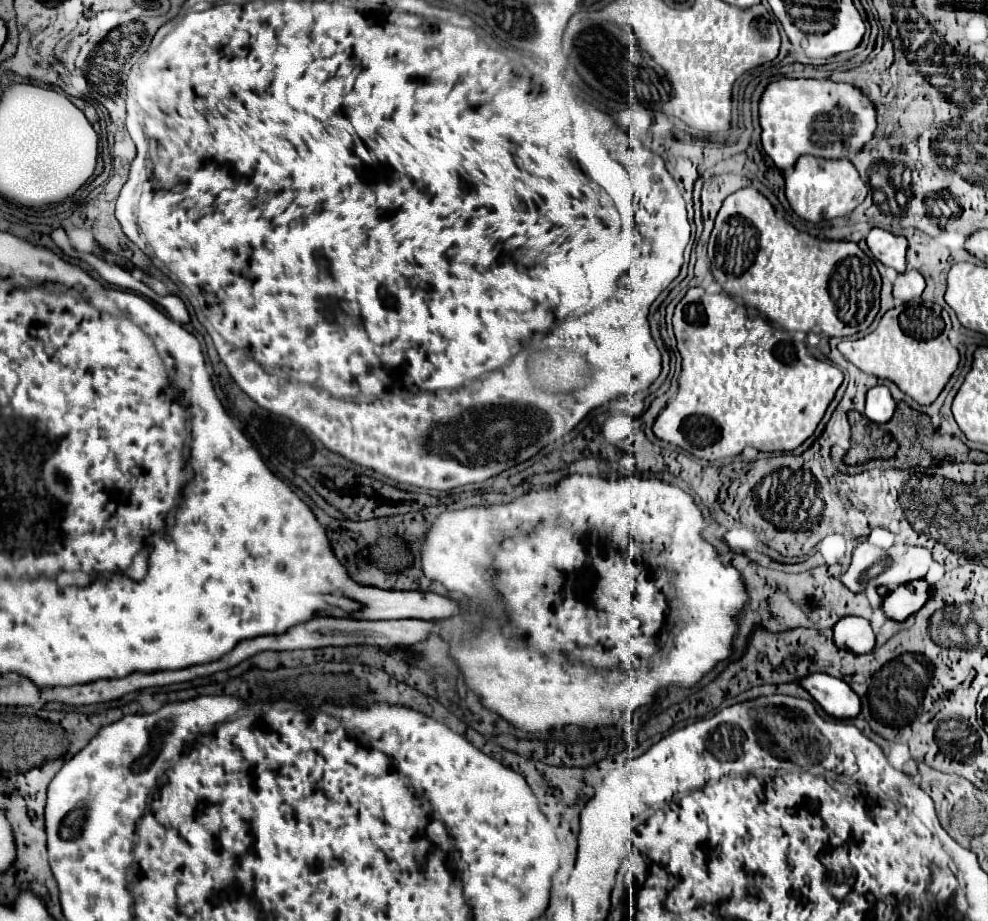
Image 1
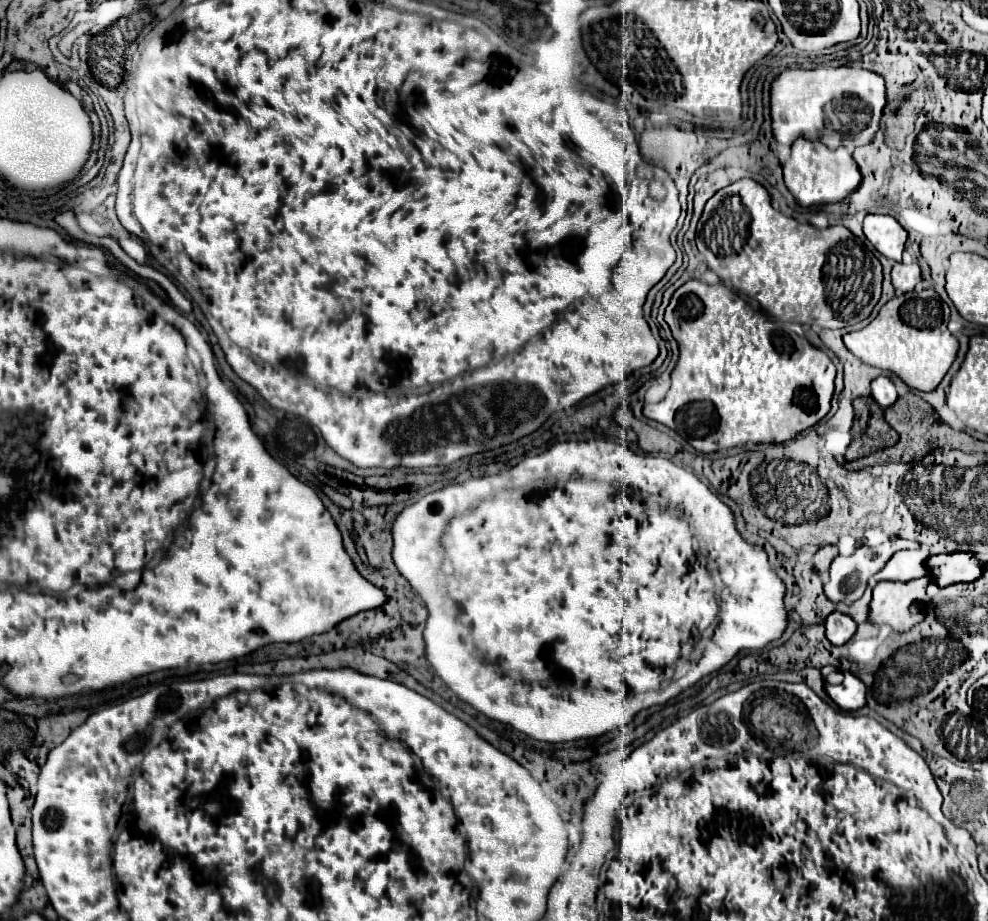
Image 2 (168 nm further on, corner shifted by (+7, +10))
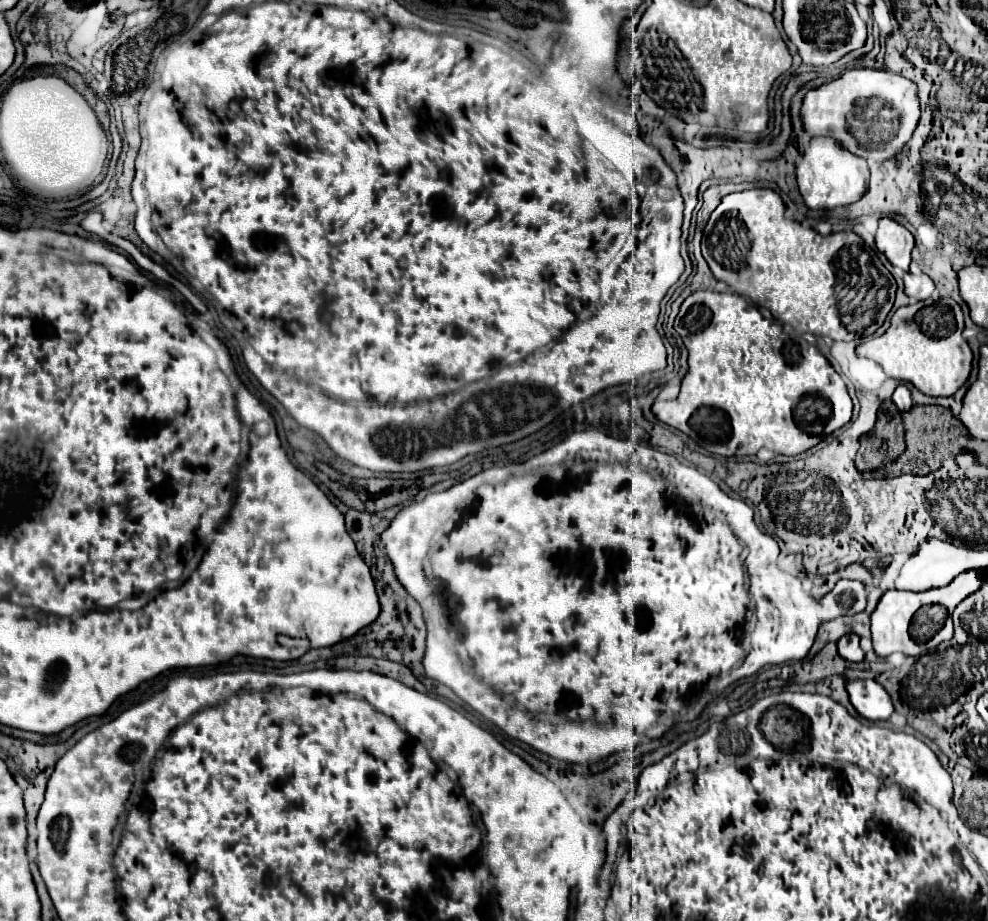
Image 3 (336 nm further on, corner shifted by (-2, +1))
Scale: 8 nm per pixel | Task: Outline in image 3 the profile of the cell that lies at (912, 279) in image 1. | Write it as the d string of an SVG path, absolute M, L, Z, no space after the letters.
M906 273L904 275L904 285L906 285L906 295L912 301L922 301L928 299L934 291L934 281L928 275L912 275Z

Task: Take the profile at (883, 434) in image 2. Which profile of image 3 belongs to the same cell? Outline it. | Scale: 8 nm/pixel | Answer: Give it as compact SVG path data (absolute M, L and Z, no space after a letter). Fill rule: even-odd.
M880 419L878 421L878 427L864 435L862 441L860 441L860 451L856 455L856 467L860 471L874 471L878 469L882 463L892 463L902 451L904 451L904 431L900 427L900 421L898 419ZM892 437L896 437L900 441L900 447L898 443L888 443L892 441Z

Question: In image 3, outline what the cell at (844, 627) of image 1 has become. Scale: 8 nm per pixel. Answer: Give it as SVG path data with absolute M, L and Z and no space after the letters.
M844 635L840 641L838 641L838 651L840 655L846 659L846 661L864 661L864 651L860 647L860 637L858 635Z

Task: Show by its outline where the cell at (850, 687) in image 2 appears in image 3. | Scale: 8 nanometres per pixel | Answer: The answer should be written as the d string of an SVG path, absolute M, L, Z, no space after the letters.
M874 679L850 681L846 685L848 695L856 711L870 721L886 721L894 713L892 699L888 691Z

